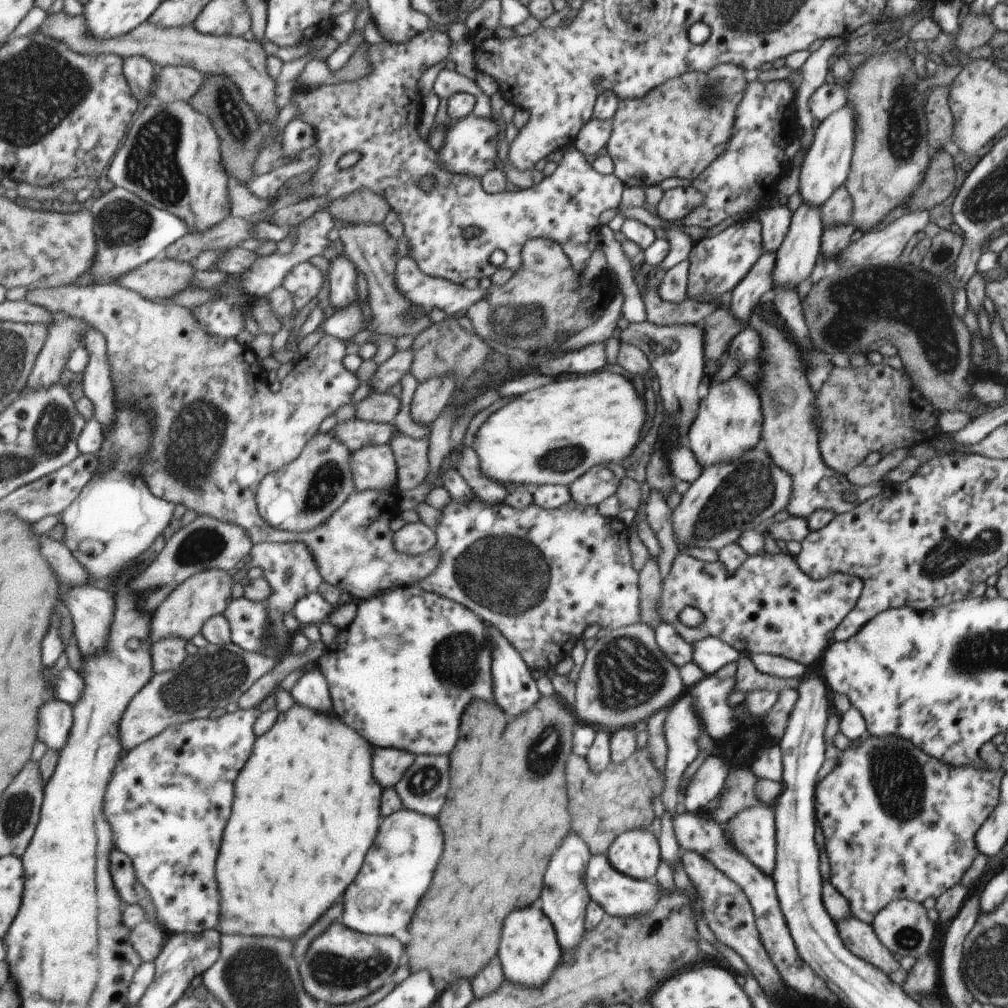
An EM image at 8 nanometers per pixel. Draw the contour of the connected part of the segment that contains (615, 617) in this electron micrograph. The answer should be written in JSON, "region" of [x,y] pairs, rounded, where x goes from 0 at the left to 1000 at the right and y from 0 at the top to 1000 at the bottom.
{"region":[[[475,493],[468,494],[464,498],[458,496],[446,495],[444,502],[440,502],[437,506],[438,514],[436,521],[433,520],[431,528],[433,529],[434,539],[430,542],[433,548],[437,550],[437,560],[435,563],[421,575],[417,575],[416,582],[423,587],[441,591],[444,595],[450,595],[458,601],[462,601],[464,605],[468,605],[470,609],[474,609],[482,619],[494,624],[500,633],[512,644],[512,647],[518,651],[518,655],[529,665],[540,665],[542,668],[550,665],[552,659],[556,655],[560,655],[565,645],[569,643],[569,639],[573,637],[573,633],[577,631],[575,627],[579,627],[583,621],[593,619],[597,623],[617,623],[617,621],[625,621],[625,619],[635,618],[635,583],[634,569],[627,563],[627,552],[623,546],[623,526],[621,522],[615,518],[615,515],[599,514],[593,503],[577,502],[573,498],[565,497],[556,504],[546,505],[538,504],[532,500],[526,501],[520,506],[508,504],[502,499],[482,500]]]}

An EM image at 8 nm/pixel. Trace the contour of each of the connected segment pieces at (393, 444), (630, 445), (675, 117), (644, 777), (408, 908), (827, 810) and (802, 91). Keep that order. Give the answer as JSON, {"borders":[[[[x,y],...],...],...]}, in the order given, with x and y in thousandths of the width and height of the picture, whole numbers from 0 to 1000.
{"borders":[[[[397,428],[387,435],[387,444],[394,453],[395,487],[409,486],[419,479],[427,466],[424,451],[426,433],[421,436],[411,436],[402,433]]],[[[593,367],[589,370],[579,371],[571,373],[571,375],[563,375],[562,377],[552,377],[544,383],[538,383],[538,385],[532,385],[526,389],[516,390],[510,397],[506,397],[504,401],[500,401],[498,405],[494,405],[492,409],[486,411],[486,415],[478,421],[476,428],[472,431],[472,437],[470,440],[470,446],[474,451],[475,461],[477,468],[480,468],[480,472],[486,476],[493,478],[494,480],[522,480],[528,484],[533,484],[538,481],[562,481],[567,480],[570,476],[576,474],[580,468],[583,468],[585,464],[592,463],[593,460],[607,460],[607,458],[616,458],[617,454],[623,454],[629,446],[629,442],[633,440],[633,433],[635,433],[635,427],[639,423],[639,417],[641,417],[641,405],[639,405],[639,399],[633,395],[629,383],[615,372],[615,370],[607,370],[599,367]]],[[[718,63],[712,63],[706,70],[683,71],[662,79],[637,97],[615,98],[608,115],[608,131],[600,145],[609,162],[608,172],[622,186],[641,187],[654,184],[661,177],[692,178],[704,163],[710,161],[727,137],[732,103],[736,101],[739,91],[740,77],[736,65]]],[[[631,742],[625,752],[609,758],[605,756],[597,766],[589,766],[585,762],[584,755],[580,751],[565,750],[565,758],[562,758],[562,780],[565,782],[564,804],[565,810],[569,810],[569,825],[577,830],[584,838],[585,847],[601,847],[607,839],[609,832],[629,821],[643,821],[646,813],[649,813],[649,805],[646,805],[646,794],[655,792],[659,780],[661,780],[660,766],[652,763],[648,757],[647,750],[642,742]]],[[[402,801],[384,810],[379,825],[375,825],[375,837],[371,837],[363,861],[359,861],[359,869],[347,881],[347,889],[343,889],[341,915],[365,928],[391,929],[401,923],[409,913],[415,893],[427,879],[437,847],[438,823],[433,813]]],[[[864,729],[861,734],[851,734],[844,736],[844,739],[831,749],[831,758],[829,762],[812,776],[810,786],[811,811],[818,833],[818,843],[823,857],[823,874],[825,877],[831,877],[831,881],[835,881],[835,887],[843,897],[843,905],[845,909],[851,909],[851,913],[858,914],[859,917],[866,917],[867,912],[873,907],[875,901],[888,893],[906,893],[915,896],[919,891],[931,891],[937,888],[942,881],[946,881],[956,865],[962,861],[962,857],[966,855],[969,841],[969,825],[976,819],[977,813],[985,808],[986,802],[993,794],[993,774],[998,766],[994,762],[994,752],[990,742],[984,735],[981,735],[970,747],[974,760],[950,760],[942,758],[941,755],[931,754],[927,750],[923,750],[920,746],[915,746],[911,739],[891,732],[891,730],[881,730],[881,732],[873,732],[873,730]]],[[[836,36],[826,37],[826,38],[818,38],[815,42],[815,46],[812,48],[809,52],[804,54],[800,62],[794,67],[794,71],[796,71],[796,77],[794,79],[794,85],[792,85],[792,91],[789,92],[789,107],[791,111],[791,115],[793,117],[794,127],[796,127],[797,134],[794,138],[796,145],[795,150],[798,151],[798,157],[806,144],[808,139],[809,129],[807,128],[807,115],[806,111],[804,111],[804,95],[813,87],[822,77],[824,77],[824,68],[821,63],[823,63],[823,58],[827,55],[827,52],[831,50],[831,47],[840,41]]]]}

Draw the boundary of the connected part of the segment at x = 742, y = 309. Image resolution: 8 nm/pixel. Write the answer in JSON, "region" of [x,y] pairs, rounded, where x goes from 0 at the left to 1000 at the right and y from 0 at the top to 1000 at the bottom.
{"region":[[[758,250],[751,258],[750,264],[728,286],[724,312],[736,319],[736,323],[743,325],[744,313],[752,304],[756,295],[766,289],[766,268],[770,264],[770,250]]]}

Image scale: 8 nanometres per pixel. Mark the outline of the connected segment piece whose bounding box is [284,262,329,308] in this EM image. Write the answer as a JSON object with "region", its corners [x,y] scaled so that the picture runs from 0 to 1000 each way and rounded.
{"region":[[[302,260],[286,270],[282,283],[294,294],[296,304],[300,306],[302,302],[315,296],[325,275],[313,262]]]}

